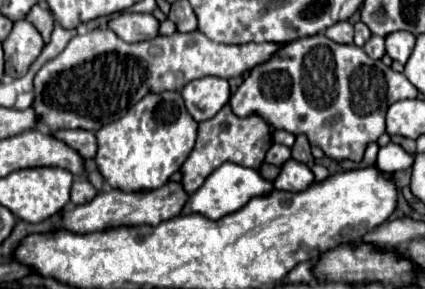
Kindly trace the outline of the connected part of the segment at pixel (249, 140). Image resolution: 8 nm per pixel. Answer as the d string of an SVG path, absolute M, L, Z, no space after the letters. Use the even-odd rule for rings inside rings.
M226 103L216 117L202 121L198 125L198 137L196 137L196 145L192 149L192 153L188 155L188 159L182 163L180 173L182 173L182 187L186 193L194 193L204 181L206 177L212 173L212 169L218 169L222 163L230 161L242 167L250 167L250 169L260 169L266 151L272 145L272 131L270 125L260 119L260 117L236 117L230 109L230 105Z

